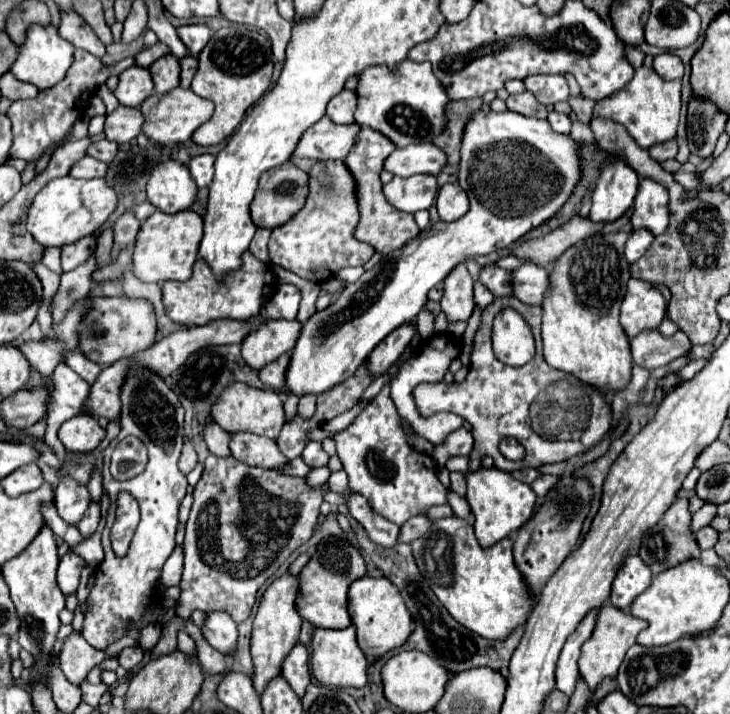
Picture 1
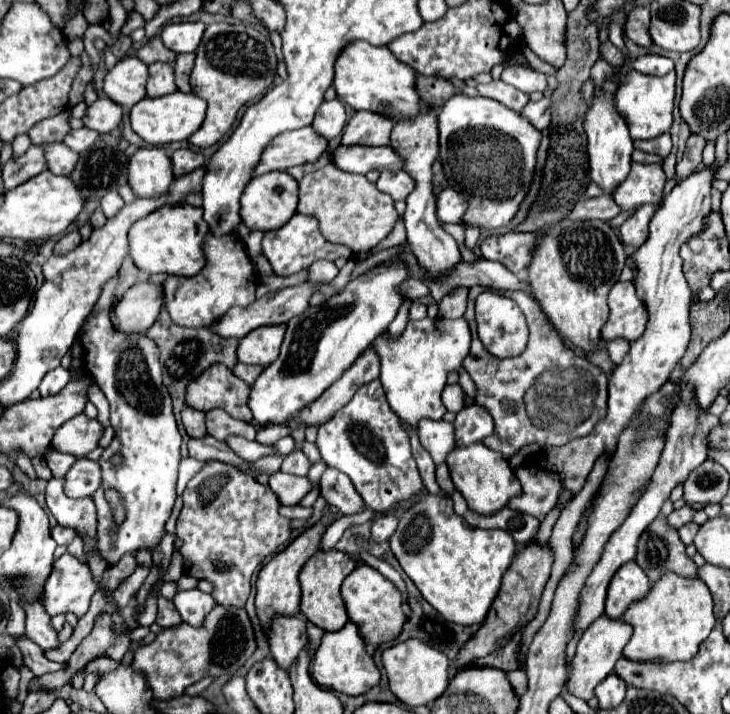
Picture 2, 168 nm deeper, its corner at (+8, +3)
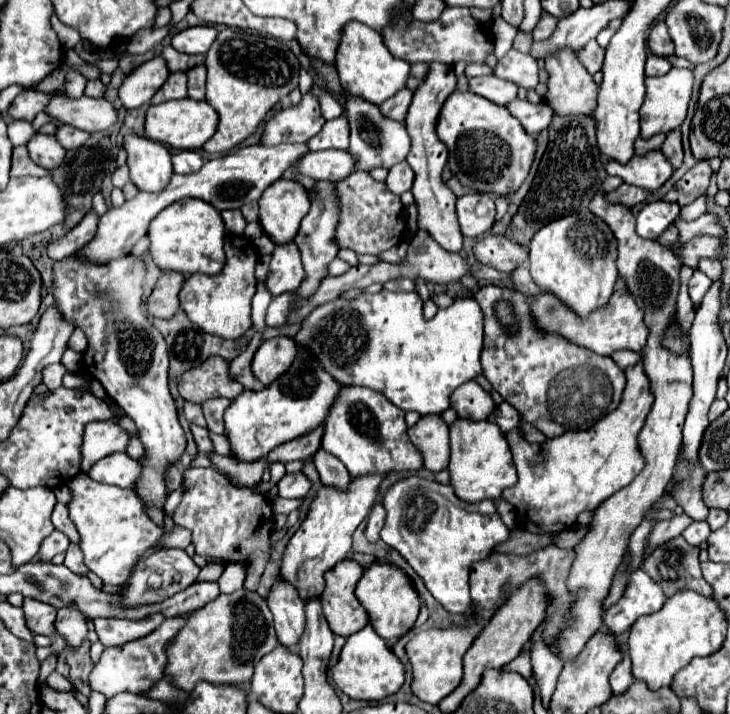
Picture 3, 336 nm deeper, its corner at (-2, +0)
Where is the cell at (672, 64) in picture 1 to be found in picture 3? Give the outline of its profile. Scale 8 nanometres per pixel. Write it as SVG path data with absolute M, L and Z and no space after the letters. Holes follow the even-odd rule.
M650 55L646 61L646 77L656 77L656 75L666 75L672 69L672 63L666 57Z

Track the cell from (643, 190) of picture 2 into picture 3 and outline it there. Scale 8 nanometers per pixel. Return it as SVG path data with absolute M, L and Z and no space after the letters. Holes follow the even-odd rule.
M650 151L642 157L634 155L632 161L626 165L608 161L606 171L608 175L620 177L624 183L632 183L648 191L658 191L670 179L674 167L668 163L668 159L660 151Z

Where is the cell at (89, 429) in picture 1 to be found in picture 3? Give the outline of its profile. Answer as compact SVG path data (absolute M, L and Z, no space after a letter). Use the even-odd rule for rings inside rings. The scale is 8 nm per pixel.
M92 421L84 427L82 447L80 447L80 469L86 473L98 459L124 451L128 443L128 433L114 421Z

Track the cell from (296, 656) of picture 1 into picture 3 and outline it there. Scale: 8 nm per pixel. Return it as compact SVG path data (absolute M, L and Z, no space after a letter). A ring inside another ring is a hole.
M276 579L268 595L268 607L274 615L278 643L288 649L296 649L298 639L302 639L302 631L306 627L304 601L290 583Z

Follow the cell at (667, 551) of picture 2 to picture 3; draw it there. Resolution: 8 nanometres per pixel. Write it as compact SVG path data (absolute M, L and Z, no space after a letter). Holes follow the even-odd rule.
M682 537L656 547L642 567L664 591L666 597L680 589L692 589L700 595L712 595L704 581L698 561L698 547L688 545Z

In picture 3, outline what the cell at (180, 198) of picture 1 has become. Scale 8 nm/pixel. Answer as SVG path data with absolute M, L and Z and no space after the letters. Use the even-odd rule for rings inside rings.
M126 135L124 149L128 151L130 179L140 191L156 193L166 189L174 169L172 155L164 145L148 137Z

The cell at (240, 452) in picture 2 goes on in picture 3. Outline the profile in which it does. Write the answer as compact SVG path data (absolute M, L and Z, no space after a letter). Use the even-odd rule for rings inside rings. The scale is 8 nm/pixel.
M210 433L212 441L214 441L214 449L218 455L226 455L226 457L234 457L234 451L230 451L230 439L226 439L226 435L214 435Z

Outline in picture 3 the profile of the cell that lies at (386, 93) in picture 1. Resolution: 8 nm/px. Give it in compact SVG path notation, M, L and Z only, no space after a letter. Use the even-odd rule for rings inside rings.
M352 21L344 27L342 41L336 51L336 71L346 93L358 95L368 103L380 105L384 99L390 99L392 95L396 95L406 87L406 79L410 75L410 63L390 55L378 31L372 31L364 23Z

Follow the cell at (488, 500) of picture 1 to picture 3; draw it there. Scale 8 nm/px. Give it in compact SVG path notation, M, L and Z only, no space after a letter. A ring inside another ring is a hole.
M456 419L450 425L450 485L458 499L466 503L480 503L484 499L500 499L506 487L514 487L518 475L510 445L498 425L490 421Z

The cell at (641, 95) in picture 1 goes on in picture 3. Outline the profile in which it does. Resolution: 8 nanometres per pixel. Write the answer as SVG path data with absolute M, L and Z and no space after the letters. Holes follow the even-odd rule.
M676 67L670 69L662 77L646 79L646 97L640 107L640 129L642 129L640 137L642 139L650 139L658 133L674 131L682 125L682 121L686 119L686 111L688 111L688 103L690 103L690 95L692 95L692 83L694 83L692 71L676 69Z

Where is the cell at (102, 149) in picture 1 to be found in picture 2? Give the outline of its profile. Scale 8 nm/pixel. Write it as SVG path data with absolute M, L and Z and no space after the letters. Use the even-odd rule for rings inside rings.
M78 128L78 130L70 130L64 138L64 144L68 148L72 148L74 152L84 152L88 150L94 142L96 142L96 132L88 130L88 128Z

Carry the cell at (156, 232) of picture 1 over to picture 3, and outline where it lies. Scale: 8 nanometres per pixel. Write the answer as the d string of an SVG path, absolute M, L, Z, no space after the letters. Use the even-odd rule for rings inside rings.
M182 199L178 203L172 203L158 217L152 219L148 227L148 239L148 253L156 267L160 267L162 271L178 271L184 277L190 277L194 273L216 275L224 267L224 221L220 213L206 201Z

